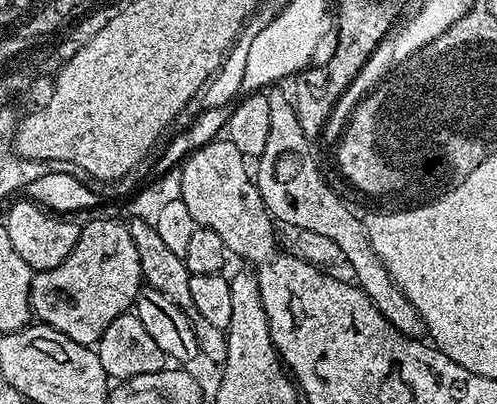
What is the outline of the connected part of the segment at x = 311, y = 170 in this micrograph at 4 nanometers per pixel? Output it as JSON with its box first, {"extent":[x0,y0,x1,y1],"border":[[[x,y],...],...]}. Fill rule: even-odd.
{"extent":[254,88,426,339],"border":[[[280,88],[271,89],[269,98],[269,126],[267,145],[257,157],[254,181],[261,200],[277,223],[284,223],[297,231],[312,232],[324,237],[327,243],[338,248],[354,272],[353,279],[362,292],[372,298],[373,304],[398,330],[414,339],[425,337],[426,323],[419,311],[412,306],[407,296],[396,287],[387,268],[375,252],[367,233],[365,221],[349,212],[341,198],[335,194],[322,178],[318,164],[314,161],[310,142],[295,109]]]}

